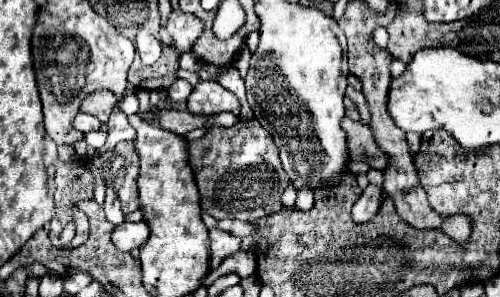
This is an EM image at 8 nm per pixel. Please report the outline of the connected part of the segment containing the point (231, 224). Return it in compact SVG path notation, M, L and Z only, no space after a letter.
M224 219L218 222L218 228L228 231L239 238L250 235L255 230L255 225L239 220Z

